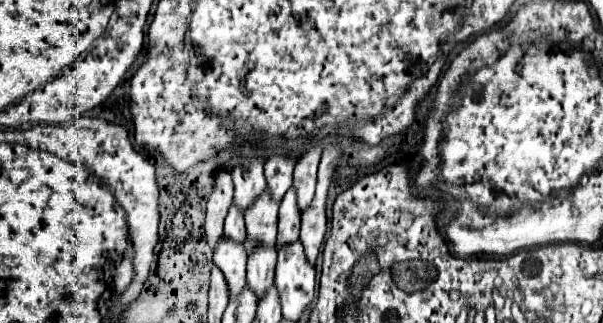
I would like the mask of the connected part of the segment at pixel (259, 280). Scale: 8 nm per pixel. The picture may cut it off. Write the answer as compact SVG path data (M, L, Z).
M257 247L247 261L247 285L261 299L275 281L277 251L273 247Z

